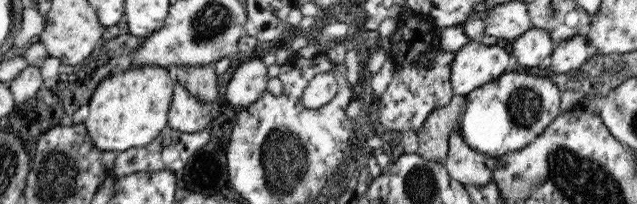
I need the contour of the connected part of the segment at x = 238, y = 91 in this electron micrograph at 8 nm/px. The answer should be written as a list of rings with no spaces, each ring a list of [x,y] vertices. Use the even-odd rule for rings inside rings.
[[[263,60],[237,62],[232,78],[227,85],[226,98],[240,109],[247,108],[266,93],[269,71]]]

